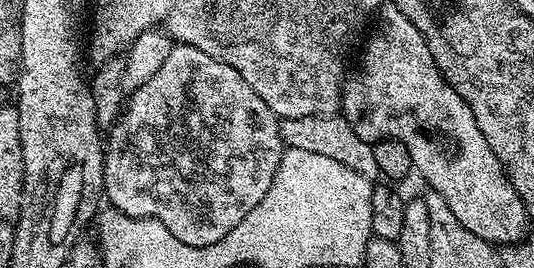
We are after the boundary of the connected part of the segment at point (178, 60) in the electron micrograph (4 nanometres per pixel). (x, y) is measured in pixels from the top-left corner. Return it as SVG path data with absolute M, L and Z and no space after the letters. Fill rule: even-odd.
M181 44L171 45L168 56L164 59L163 66L156 72L156 76L152 76L152 80L140 84L140 88L136 88L125 99L124 109L115 119L113 125L109 127L108 133L104 138L102 156L104 164L102 188L105 201L110 201L107 203L113 209L124 212L133 218L160 220L160 224L164 224L164 228L168 228L168 232L172 232L172 236L176 236L176 240L182 240L189 246L207 246L224 240L224 236L228 236L228 232L232 232L232 228L236 228L240 224L240 220L244 220L244 216L248 216L248 212L252 212L252 208L256 208L256 204L260 204L260 200L264 200L268 188L272 188L276 168L280 168L284 149L278 115L270 111L268 104L264 104L264 100L260 100L260 96L256 96L256 92L252 92L252 88L246 83L244 76L240 76L240 72L236 72L236 68L216 60L216 56L208 56L208 52L200 52L200 48L195 46Z

